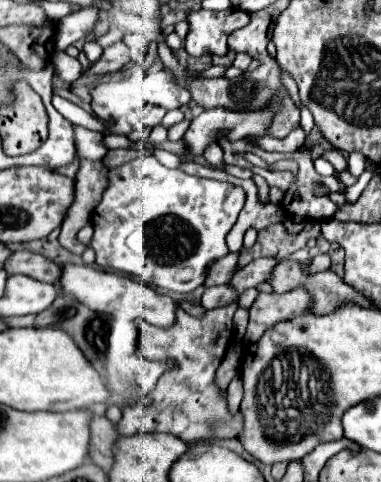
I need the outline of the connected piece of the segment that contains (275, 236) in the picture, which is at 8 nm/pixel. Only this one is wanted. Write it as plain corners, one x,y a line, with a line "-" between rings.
308,220
306,228
298,236
288,236
282,224
272,224
266,230
258,232
258,240
250,250
246,250
246,248
240,250
240,266
248,264
260,256
274,256
280,260
288,258
292,252
304,248
310,238
318,238
318,236
320,236
318,220

